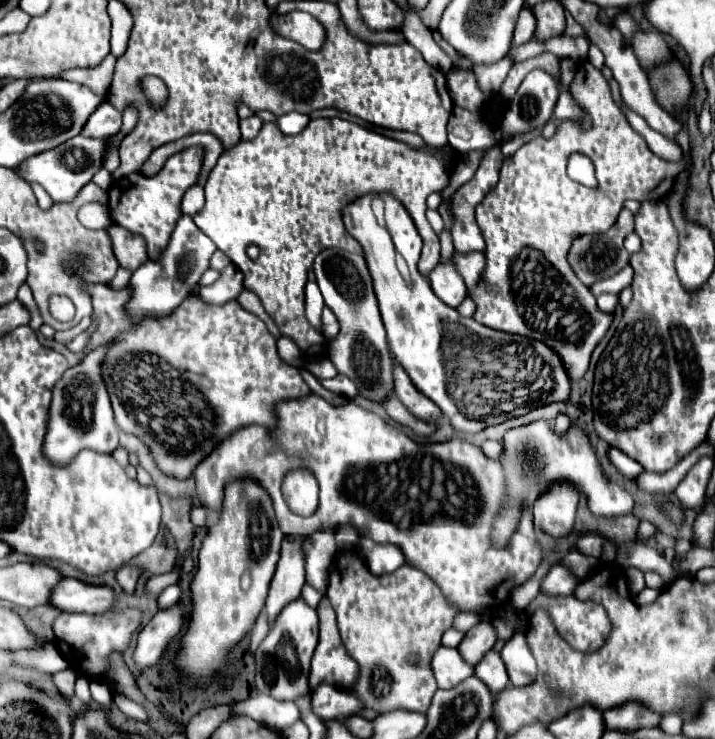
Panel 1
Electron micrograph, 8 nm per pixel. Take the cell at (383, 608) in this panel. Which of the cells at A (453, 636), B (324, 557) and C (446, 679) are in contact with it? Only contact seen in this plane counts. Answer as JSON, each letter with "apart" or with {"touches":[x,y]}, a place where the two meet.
{"A":{"touches":[443,634]},"B":{"touches":[328,571]},"C":{"touches":[432,669]}}

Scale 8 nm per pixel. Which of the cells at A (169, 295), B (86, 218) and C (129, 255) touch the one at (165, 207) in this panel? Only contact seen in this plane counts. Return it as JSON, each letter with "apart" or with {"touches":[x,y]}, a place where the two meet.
{"A":{"touches":[168,241]},"B":{"touches":[109,214]},"C":{"touches":[134,233]}}

